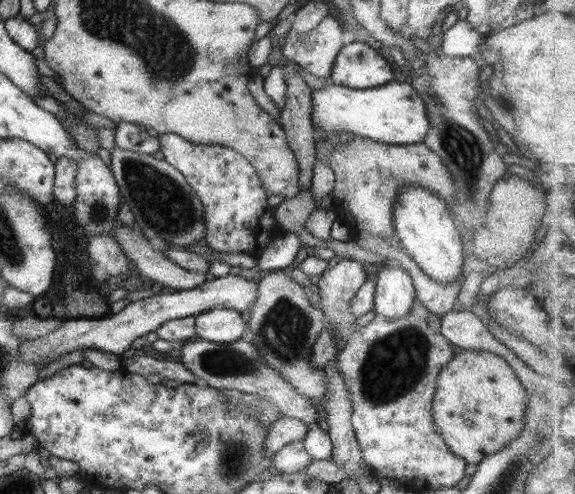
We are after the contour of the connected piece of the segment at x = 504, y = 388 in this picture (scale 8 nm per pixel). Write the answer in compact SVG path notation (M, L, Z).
M467 349L453 355L453 358L441 368L435 383L431 416L437 433L451 453L461 458L466 464L477 464L485 455L495 453L505 443L515 439L523 429L525 421L525 389L515 377L507 362L497 354L487 350Z

